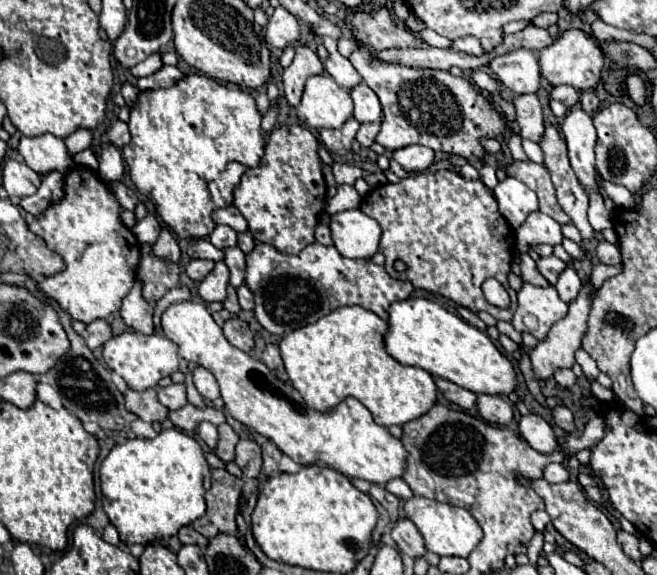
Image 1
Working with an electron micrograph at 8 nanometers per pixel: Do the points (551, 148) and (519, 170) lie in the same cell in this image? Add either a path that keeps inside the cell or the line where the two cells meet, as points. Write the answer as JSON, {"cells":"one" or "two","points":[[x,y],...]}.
{"cells":"two","points":[[543,163],[546,170],[550,173],[558,204],[566,213],[566,216],[570,218],[571,223]]}

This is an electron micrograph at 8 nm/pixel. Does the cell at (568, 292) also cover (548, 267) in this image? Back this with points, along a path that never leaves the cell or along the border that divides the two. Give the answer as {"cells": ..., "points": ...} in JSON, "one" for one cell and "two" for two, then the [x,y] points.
{"cells":"two","points":[[555,286],[556,282],[558,281],[558,276],[562,273],[562,270],[566,269],[567,265]]}

